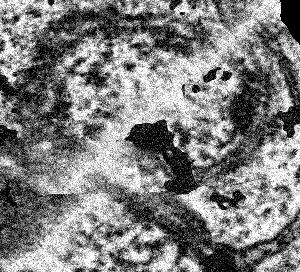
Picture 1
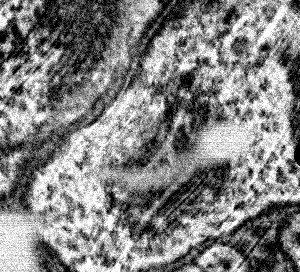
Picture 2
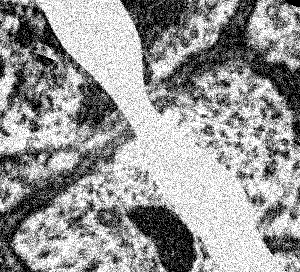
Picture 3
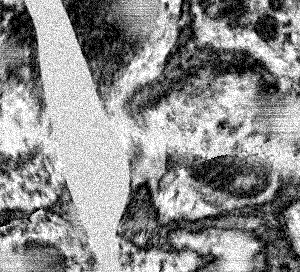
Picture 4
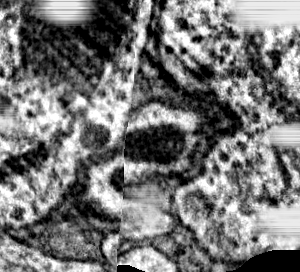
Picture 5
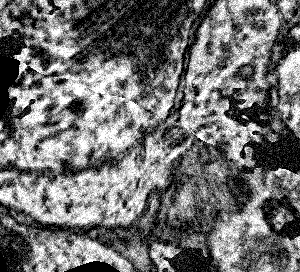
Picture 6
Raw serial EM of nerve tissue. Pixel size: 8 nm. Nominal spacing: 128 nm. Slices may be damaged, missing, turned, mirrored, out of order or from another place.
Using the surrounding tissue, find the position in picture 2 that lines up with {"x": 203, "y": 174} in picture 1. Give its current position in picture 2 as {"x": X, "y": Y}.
{"x": 83, "y": 191}

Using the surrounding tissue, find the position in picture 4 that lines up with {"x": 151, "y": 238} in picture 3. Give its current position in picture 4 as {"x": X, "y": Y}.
{"x": 217, "y": 181}

